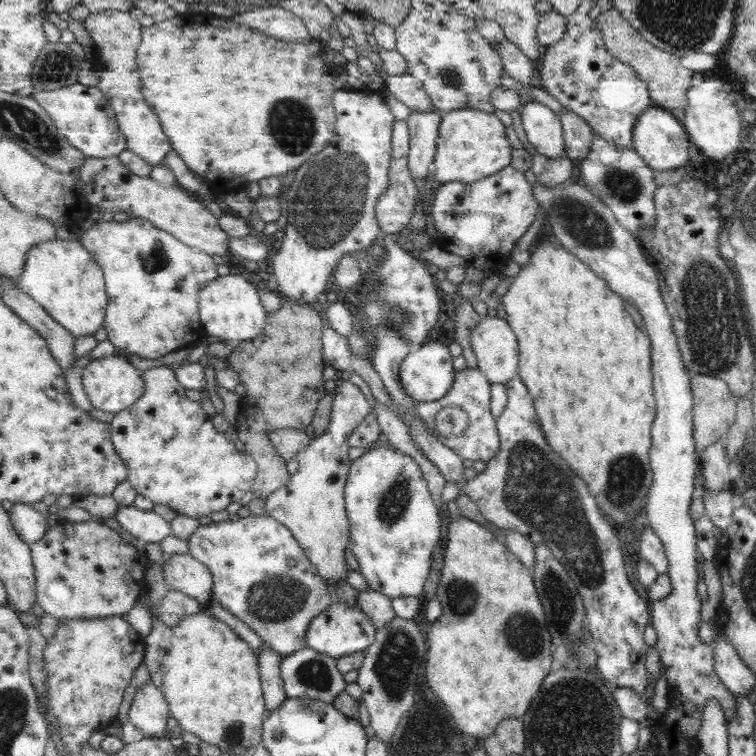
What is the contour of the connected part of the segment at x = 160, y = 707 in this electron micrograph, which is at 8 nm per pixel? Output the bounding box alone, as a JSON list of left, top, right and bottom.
[130,682,172,738]

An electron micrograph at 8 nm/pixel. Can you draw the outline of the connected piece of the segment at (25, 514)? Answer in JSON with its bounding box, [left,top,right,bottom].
[9,503,47,546]

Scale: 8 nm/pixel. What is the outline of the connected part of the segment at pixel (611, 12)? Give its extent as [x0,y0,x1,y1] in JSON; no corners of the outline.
[594,7,693,111]

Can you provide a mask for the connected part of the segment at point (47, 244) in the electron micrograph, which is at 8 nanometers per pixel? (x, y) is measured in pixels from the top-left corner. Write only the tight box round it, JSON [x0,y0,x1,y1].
[16,240,109,336]

